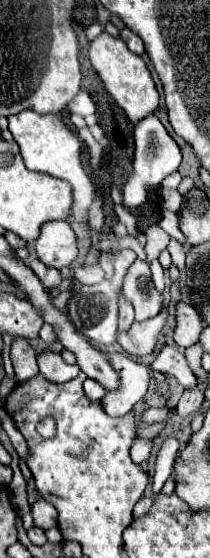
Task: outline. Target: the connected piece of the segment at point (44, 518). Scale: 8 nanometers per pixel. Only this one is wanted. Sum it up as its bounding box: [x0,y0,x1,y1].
[31,499,57,529]

